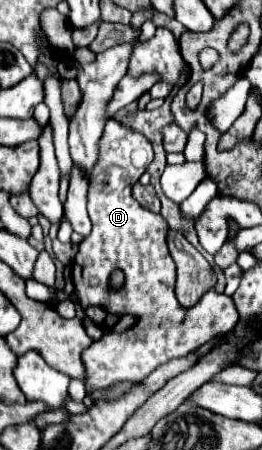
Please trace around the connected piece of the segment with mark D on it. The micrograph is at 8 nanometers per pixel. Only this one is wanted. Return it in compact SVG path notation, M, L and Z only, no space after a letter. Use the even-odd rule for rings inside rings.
M108 119L104 133L98 143L98 161L90 175L90 189L88 189L88 215L92 219L92 233L80 243L80 251L74 259L74 293L82 309L90 306L104 307L108 313L134 313L138 315L136 321L136 341L126 341L126 345L92 345L82 353L82 361L86 367L86 383L88 389L102 389L112 385L114 381L140 381L146 379L154 369L162 363L188 355L194 347L210 341L216 335L230 333L238 323L238 311L234 307L232 297L220 295L214 289L208 291L194 307L182 307L174 295L174 281L176 281L176 267L170 257L166 241L168 224L162 215L154 215L152 211L144 209L134 197L132 187L144 173L144 169L152 163L154 151L150 141L138 133L128 129L116 119ZM114 269L124 271L124 287L120 291L110 291L108 279Z

